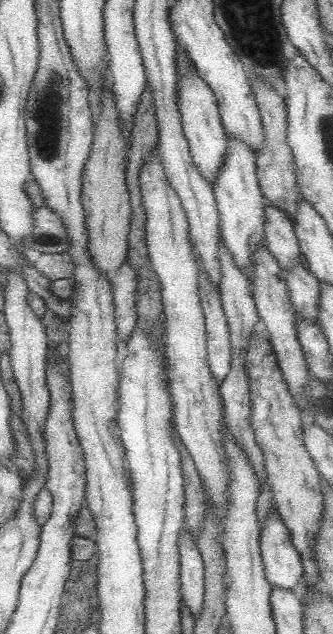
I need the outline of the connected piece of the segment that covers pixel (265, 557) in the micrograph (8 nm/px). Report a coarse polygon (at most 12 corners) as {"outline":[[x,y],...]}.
{"outline":[[274,509],[260,526],[265,580],[296,590],[300,554]]}

